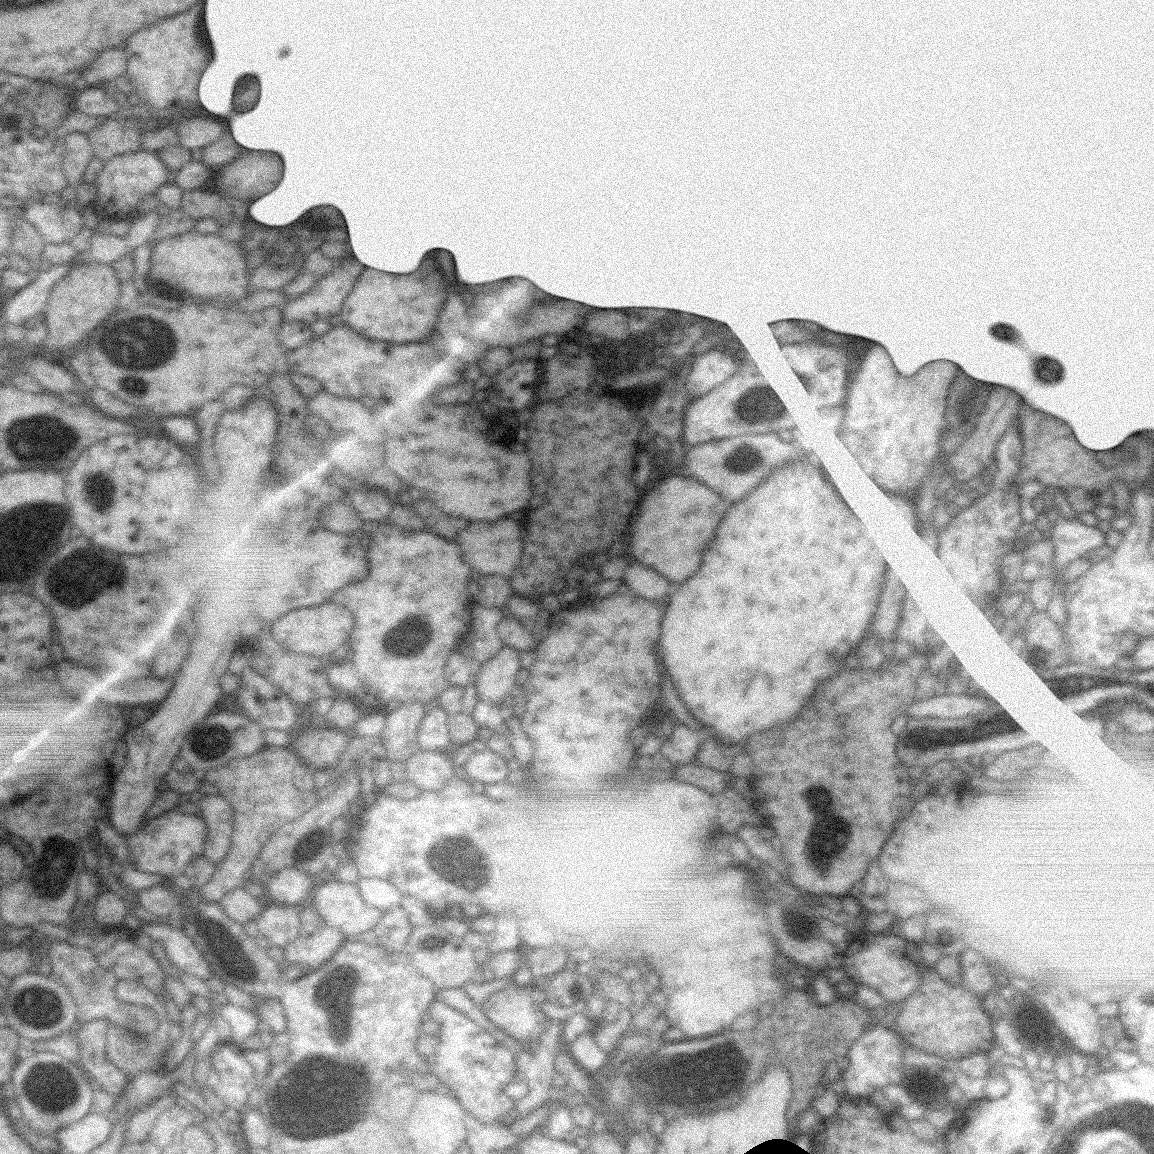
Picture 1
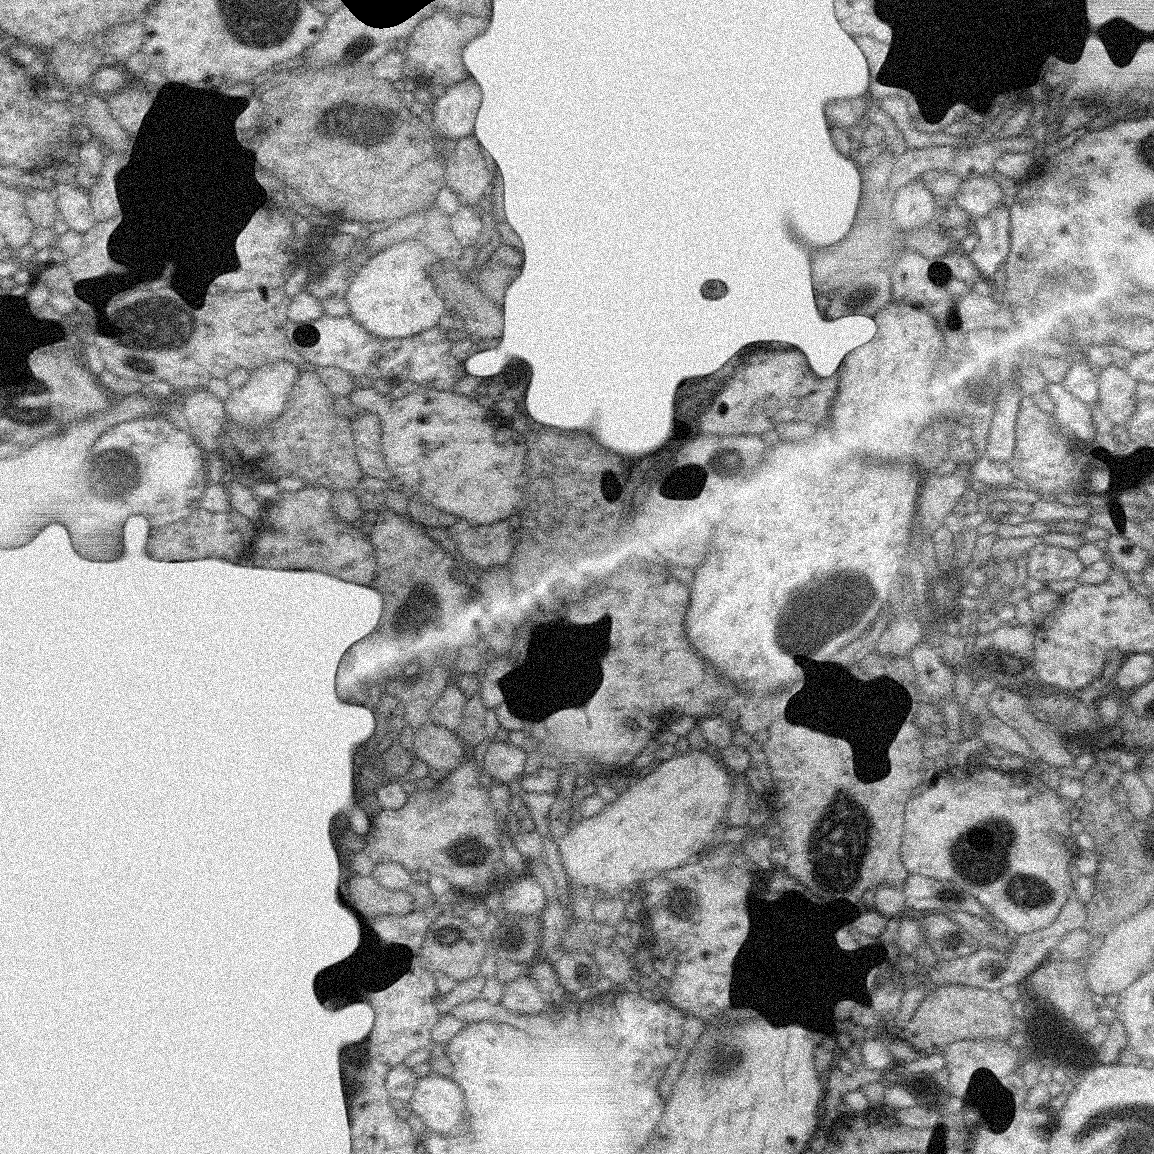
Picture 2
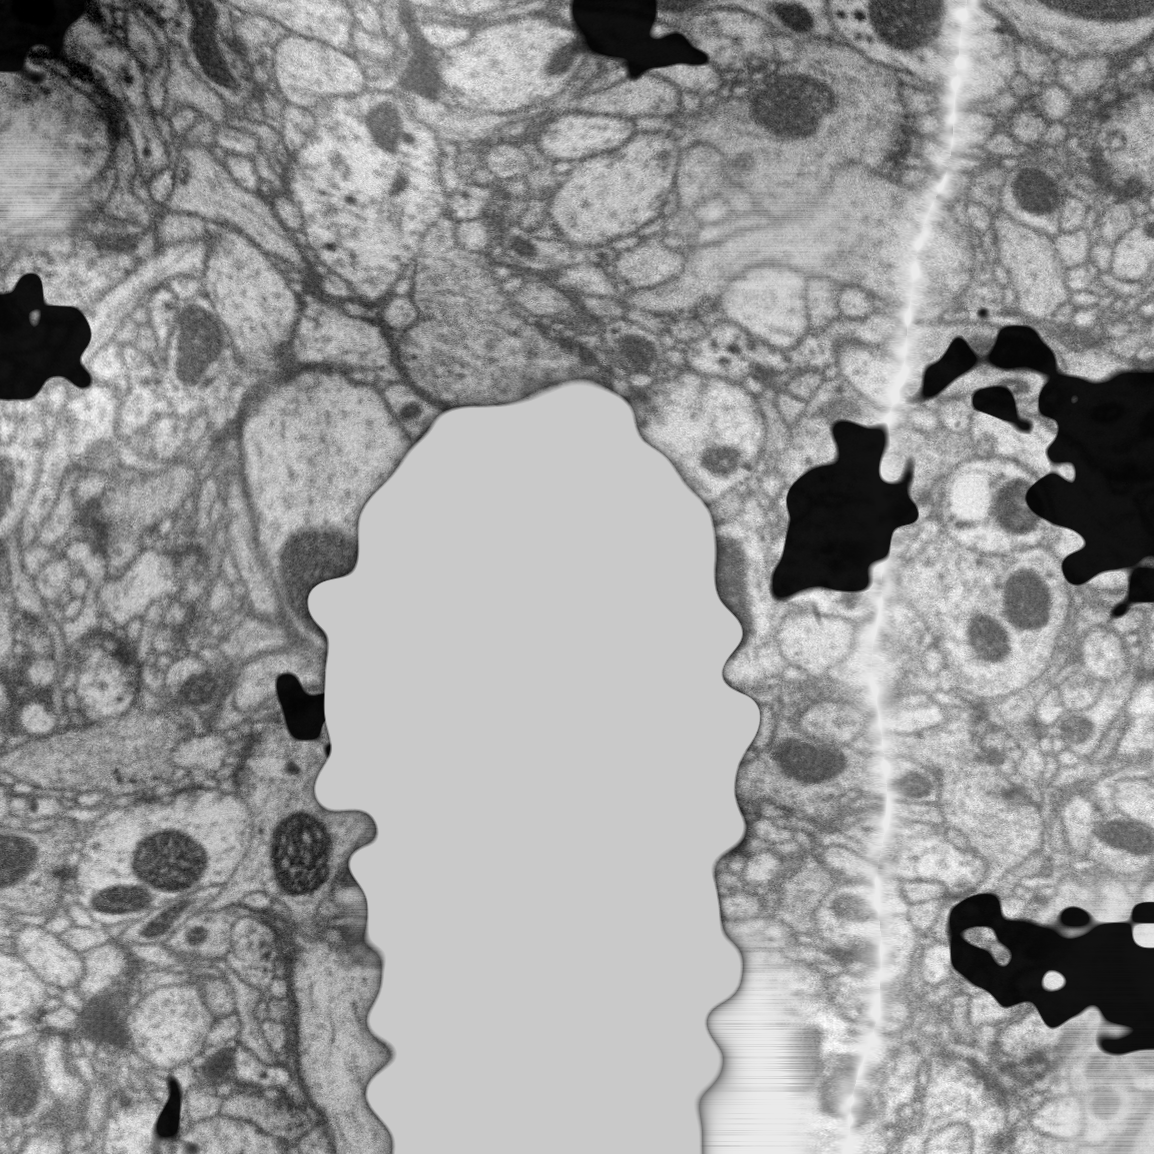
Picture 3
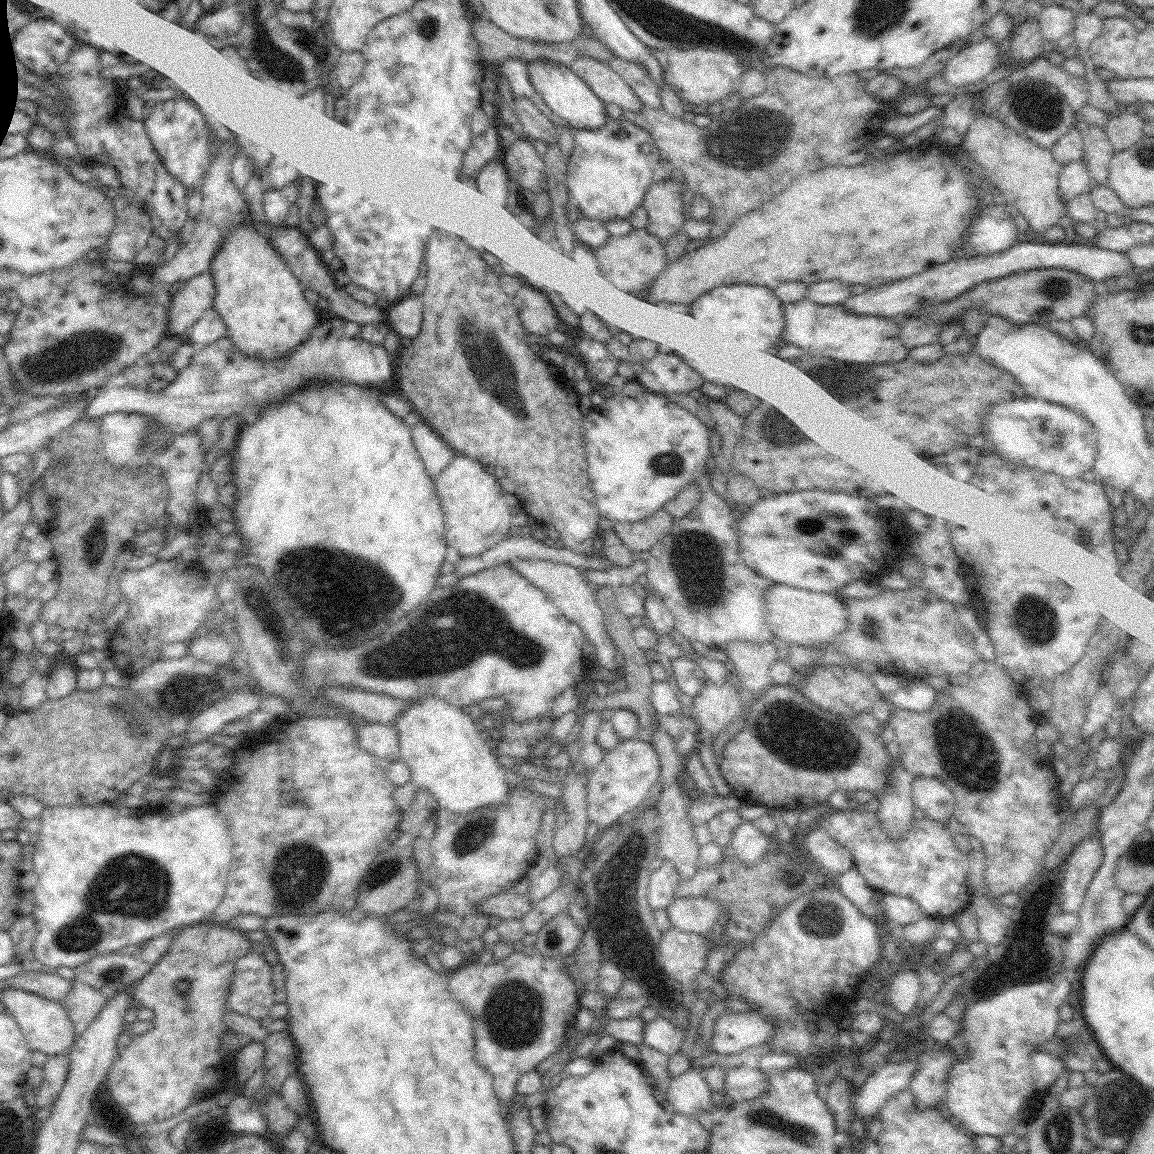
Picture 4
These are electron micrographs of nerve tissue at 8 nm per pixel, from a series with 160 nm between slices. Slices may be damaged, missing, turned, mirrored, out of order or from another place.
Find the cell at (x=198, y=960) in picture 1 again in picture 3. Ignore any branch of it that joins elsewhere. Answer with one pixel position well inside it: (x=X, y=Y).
(x=935, y=965)

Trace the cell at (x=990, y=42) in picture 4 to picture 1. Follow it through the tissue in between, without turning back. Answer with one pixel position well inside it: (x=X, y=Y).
(x=195, y=133)

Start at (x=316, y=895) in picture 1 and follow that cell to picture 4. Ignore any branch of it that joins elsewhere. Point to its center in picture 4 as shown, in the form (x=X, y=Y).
(x=698, y=916)

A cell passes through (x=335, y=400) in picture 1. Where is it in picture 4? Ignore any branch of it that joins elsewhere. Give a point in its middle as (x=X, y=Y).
(x=636, y=452)

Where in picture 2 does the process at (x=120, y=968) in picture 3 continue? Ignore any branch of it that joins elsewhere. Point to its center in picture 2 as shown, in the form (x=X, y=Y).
(x=1065, y=984)

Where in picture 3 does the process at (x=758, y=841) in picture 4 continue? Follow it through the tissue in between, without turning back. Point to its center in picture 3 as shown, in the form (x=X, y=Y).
(x=760, y=869)

